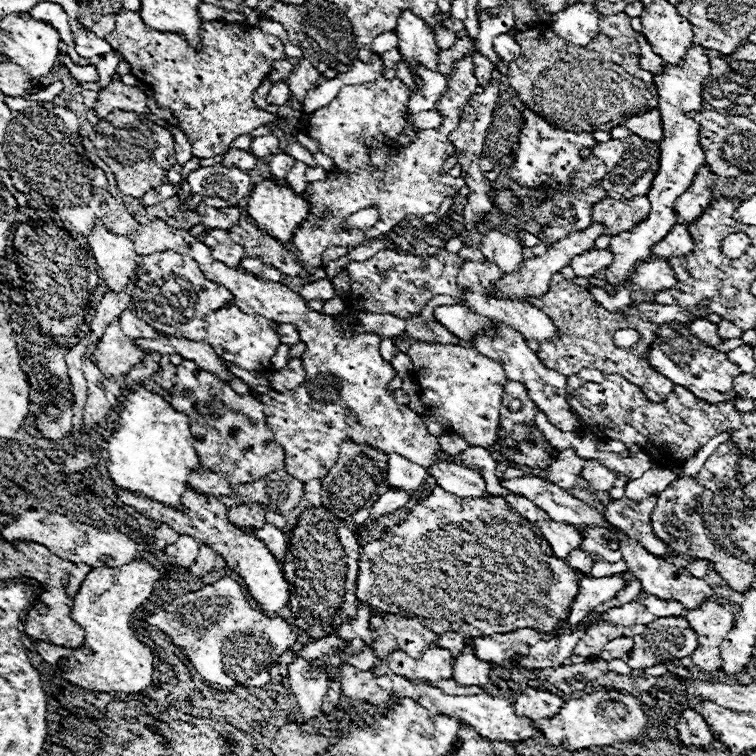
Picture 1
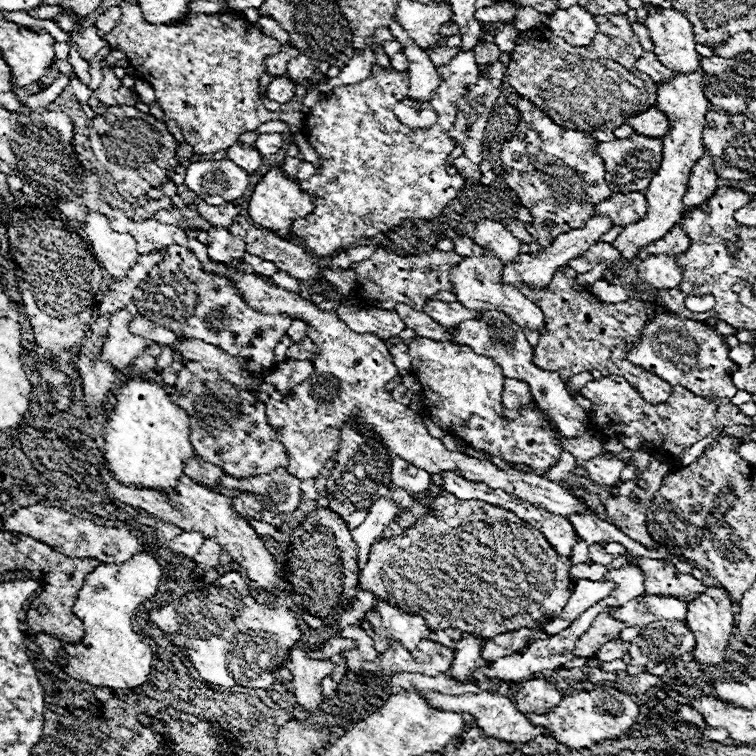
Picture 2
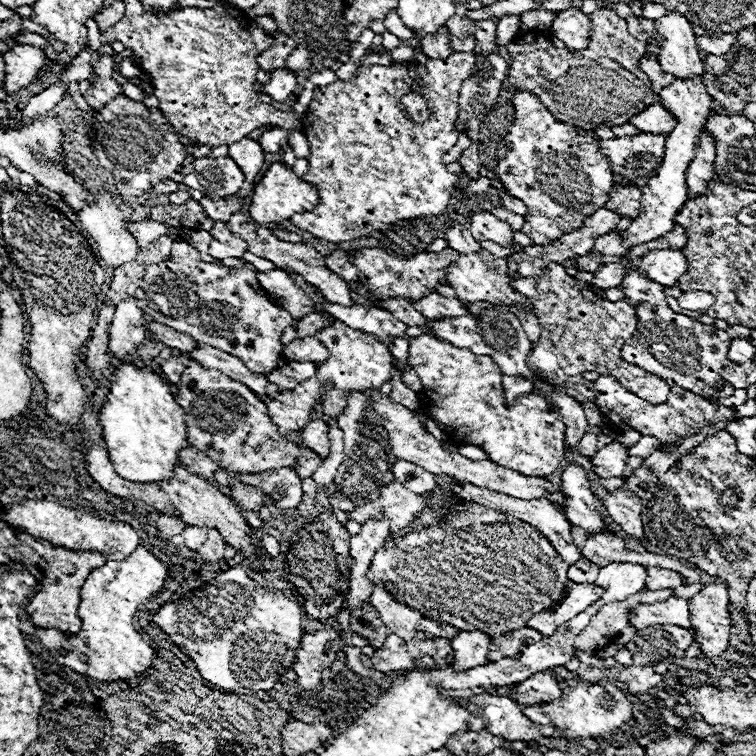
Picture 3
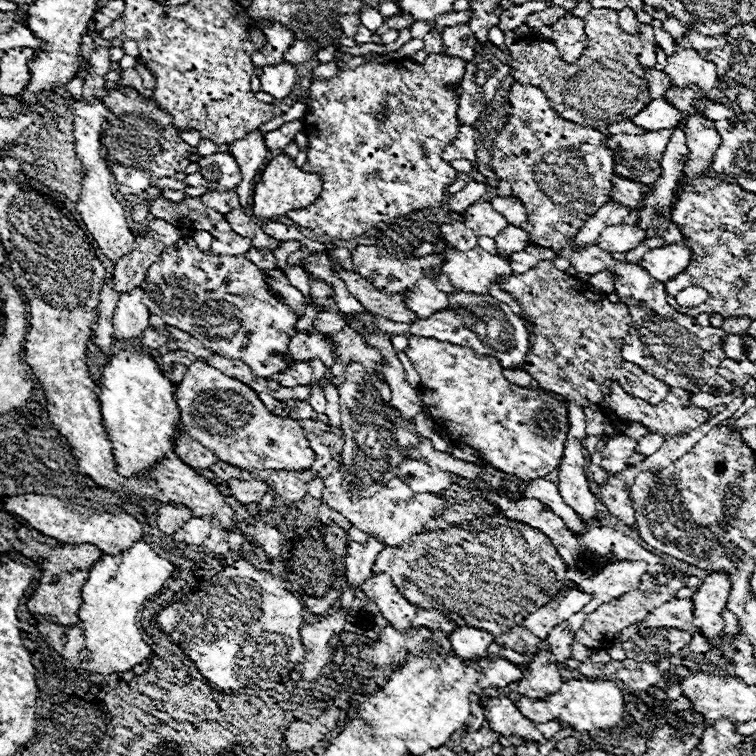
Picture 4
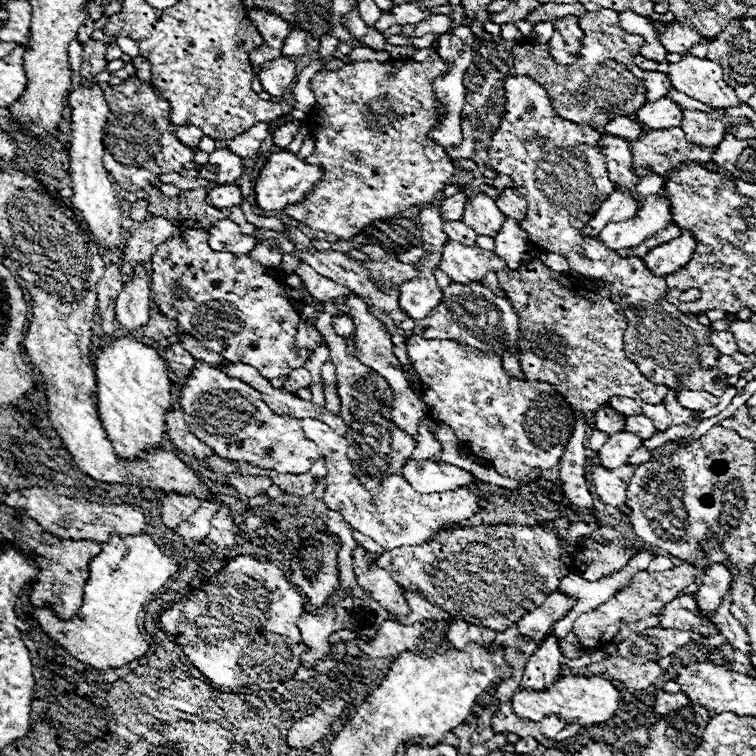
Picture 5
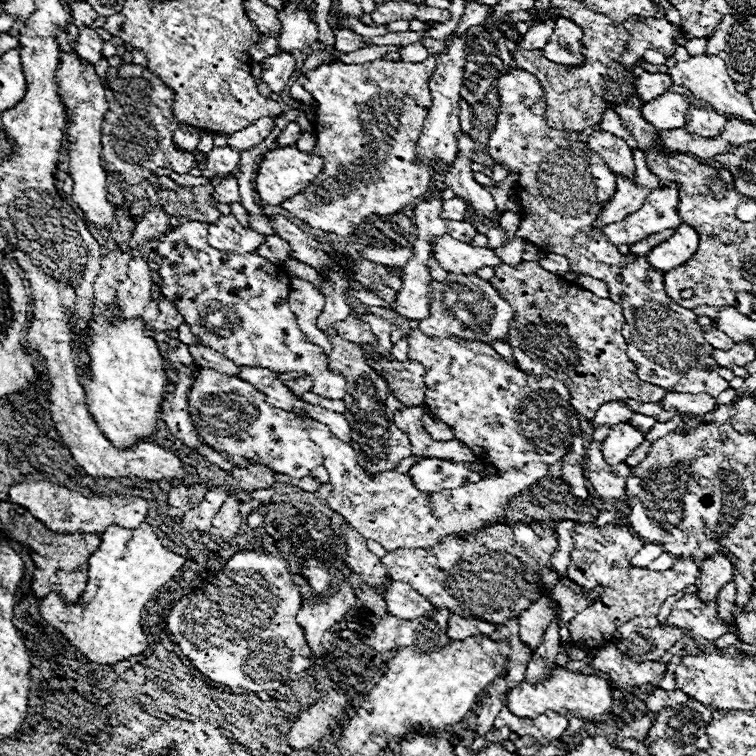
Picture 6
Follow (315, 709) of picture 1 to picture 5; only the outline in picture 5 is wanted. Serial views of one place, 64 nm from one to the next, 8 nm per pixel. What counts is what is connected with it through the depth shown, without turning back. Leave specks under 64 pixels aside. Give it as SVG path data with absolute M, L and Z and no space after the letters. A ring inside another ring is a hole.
M346 596L344 600L324 606L316 612L304 612L298 618L298 628L302 632L304 644L312 650L308 660L304 660L304 666L314 666L320 658L330 654L330 642L328 636L343 629L343 619L352 608L352 596Z

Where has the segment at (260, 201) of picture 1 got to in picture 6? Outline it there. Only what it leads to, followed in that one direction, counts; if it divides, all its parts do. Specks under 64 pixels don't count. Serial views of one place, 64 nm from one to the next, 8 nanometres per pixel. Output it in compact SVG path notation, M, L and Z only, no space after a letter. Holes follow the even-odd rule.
M286 146L286 148L276 148L270 150L262 156L262 162L258 166L258 176L256 176L256 192L264 204L270 206L280 206L286 198L298 194L300 190L306 188L310 180L316 178L322 170L322 158L314 156L310 152L300 152L296 146Z

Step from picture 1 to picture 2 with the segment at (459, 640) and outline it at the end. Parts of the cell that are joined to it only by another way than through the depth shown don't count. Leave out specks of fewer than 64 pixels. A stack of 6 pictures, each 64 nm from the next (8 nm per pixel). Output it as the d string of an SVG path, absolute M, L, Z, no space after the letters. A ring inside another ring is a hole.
M446 628L446 630L430 630L430 636L428 636L428 638L434 640L434 642L440 642L440 644L444 644L444 646L448 646L448 648L454 650L454 644L460 640L460 632L454 630L454 628Z

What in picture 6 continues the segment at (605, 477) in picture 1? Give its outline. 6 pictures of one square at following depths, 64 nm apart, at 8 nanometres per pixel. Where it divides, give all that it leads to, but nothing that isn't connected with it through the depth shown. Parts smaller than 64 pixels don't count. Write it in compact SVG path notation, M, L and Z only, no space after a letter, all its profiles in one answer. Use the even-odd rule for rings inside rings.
M626 420L626 422L614 426L610 436L602 442L604 460L608 464L624 462L632 454L632 450L644 442L644 436L646 434L640 428L636 428L632 424L632 420Z

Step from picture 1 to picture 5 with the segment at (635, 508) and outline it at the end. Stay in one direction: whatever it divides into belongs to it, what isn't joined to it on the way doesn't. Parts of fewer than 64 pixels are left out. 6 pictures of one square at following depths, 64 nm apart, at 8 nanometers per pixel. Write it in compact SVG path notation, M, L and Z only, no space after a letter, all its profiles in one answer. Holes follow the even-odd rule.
M592 452L590 456L590 480L604 504L616 506L624 514L630 514L630 508L626 506L626 482L620 480L618 470L604 470L604 466L600 466L598 452Z

